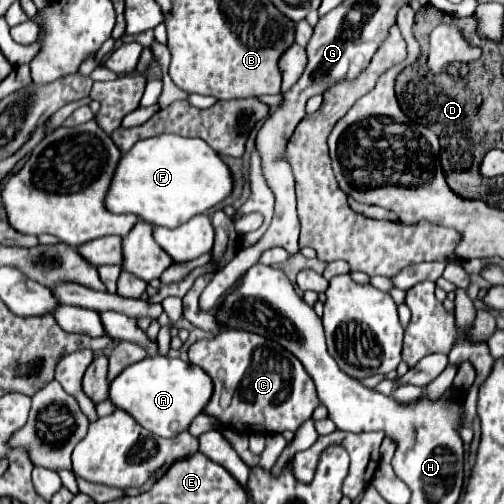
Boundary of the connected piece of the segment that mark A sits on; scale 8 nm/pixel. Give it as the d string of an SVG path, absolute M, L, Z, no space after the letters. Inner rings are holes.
M145 357L143 361L125 367L109 383L111 403L117 409L127 411L141 427L159 437L175 437L185 431L211 399L211 391L213 381L203 369L171 357Z

